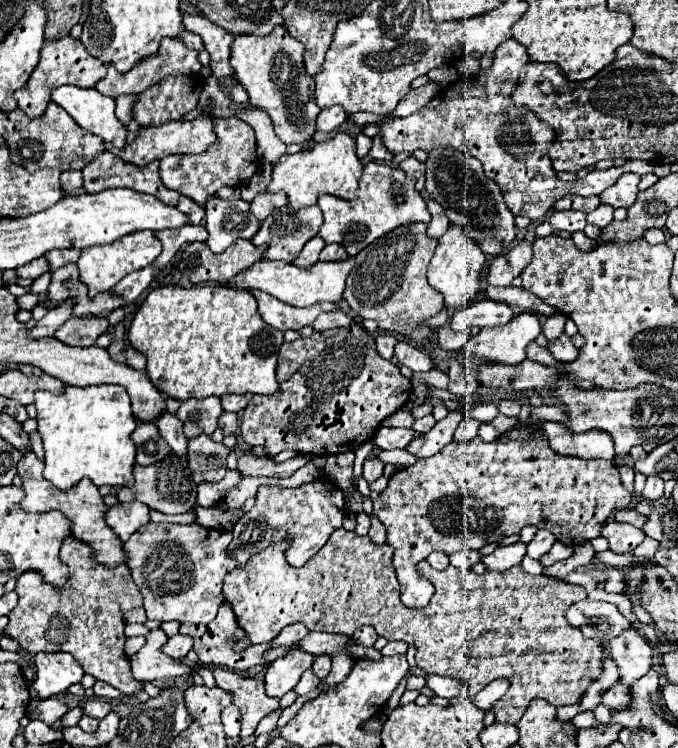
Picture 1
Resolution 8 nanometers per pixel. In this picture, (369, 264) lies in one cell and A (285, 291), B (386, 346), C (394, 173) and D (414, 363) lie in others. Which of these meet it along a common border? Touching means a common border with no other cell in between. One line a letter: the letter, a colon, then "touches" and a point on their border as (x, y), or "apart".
A: touches (347, 277)
B: touches (391, 332)
C: touches (390, 231)
D: touches (410, 341)

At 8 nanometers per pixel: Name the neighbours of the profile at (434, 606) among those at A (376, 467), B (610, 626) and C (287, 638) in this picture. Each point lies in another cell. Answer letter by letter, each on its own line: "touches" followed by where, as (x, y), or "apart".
A: apart
B: touches (577, 627)
C: touches (289, 625)

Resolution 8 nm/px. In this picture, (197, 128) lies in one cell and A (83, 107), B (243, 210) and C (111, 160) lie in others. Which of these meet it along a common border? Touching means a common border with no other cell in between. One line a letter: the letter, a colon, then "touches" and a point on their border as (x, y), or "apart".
A: touches (119, 147)
B: apart
C: touches (130, 162)

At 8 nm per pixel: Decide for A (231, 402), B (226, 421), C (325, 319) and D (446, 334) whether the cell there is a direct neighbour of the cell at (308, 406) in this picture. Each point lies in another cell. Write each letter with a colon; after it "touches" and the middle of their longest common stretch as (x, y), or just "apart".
A: touches (246, 404)
B: touches (239, 424)
C: touches (333, 330)
D: apart

